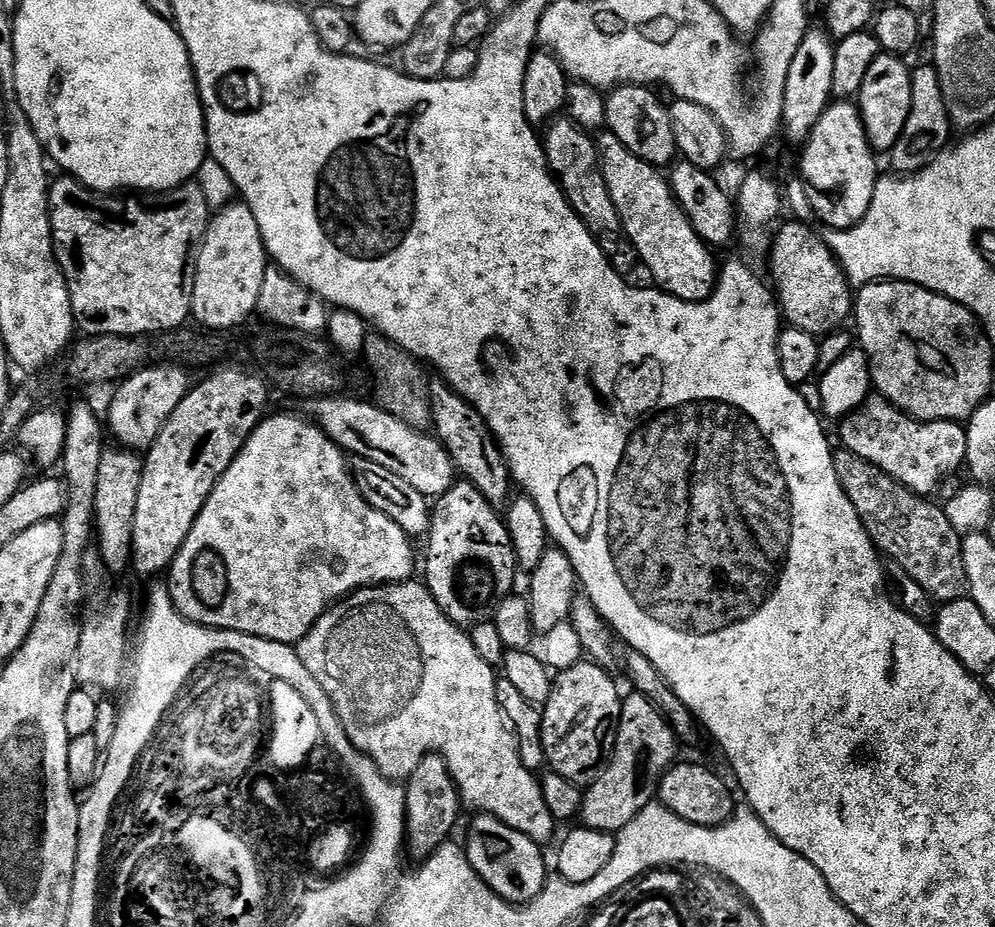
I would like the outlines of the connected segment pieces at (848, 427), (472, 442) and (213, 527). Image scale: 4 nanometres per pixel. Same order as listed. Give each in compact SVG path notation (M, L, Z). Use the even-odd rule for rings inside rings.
M872 394L848 416L839 421L840 440L843 451L854 454L882 474L888 476L895 484L900 484L907 492L915 496L932 498L941 491L945 480L955 477L956 471L965 467L966 427L954 420L915 420L912 416L896 408L889 400L879 394Z
M436 378L428 385L428 401L432 411L431 427L440 445L448 451L453 465L467 483L473 484L493 506L509 503L508 491L514 488L510 479L508 464L500 452L500 446L488 423L468 400L464 400L442 378Z
M271 416L261 420L260 425L252 431L250 438L244 443L243 450L236 455L226 474L222 474L222 478L214 486L182 550L178 550L174 558L166 587L172 598L172 605L190 622L221 632L241 632L295 646L302 638L306 638L308 631L331 605L340 603L352 593L359 592L362 588L403 584L404 581L413 579L412 571L415 568L417 571L418 556L416 560L415 554L412 553L413 541L402 530L402 526L398 526L398 522L386 518L386 514L374 510L374 506L365 502L352 477L349 457L315 422L308 418L299 420L296 416Z

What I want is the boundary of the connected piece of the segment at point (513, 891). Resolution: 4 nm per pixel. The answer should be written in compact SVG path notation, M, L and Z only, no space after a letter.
M476 814L471 817L472 825L468 828L468 844L466 843L466 851L468 860L472 864L472 869L478 876L484 879L484 883L503 898L509 904L523 906L530 904L532 899L536 897L541 890L544 889L544 882L550 875L550 868L544 865L544 856L541 845L535 844L526 834L522 834L518 830L514 830L510 826L503 824L498 818L493 816L485 816Z

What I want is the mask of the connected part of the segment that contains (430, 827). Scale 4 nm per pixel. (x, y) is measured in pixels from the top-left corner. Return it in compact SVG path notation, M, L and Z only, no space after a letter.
M438 755L422 758L410 774L404 788L404 815L406 817L406 840L420 858L427 858L449 839L452 823L462 813L460 791L452 781L446 762Z

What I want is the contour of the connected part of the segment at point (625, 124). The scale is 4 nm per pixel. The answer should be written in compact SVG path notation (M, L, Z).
M638 84L613 87L606 96L606 128L620 139L628 152L654 165L657 170L664 170L677 159L676 139L670 126L668 108L662 103L661 97L652 92L655 91L651 87Z

